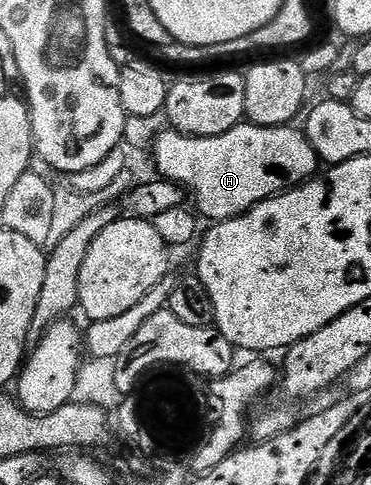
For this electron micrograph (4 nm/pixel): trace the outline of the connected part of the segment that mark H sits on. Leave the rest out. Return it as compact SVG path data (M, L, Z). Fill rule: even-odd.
M243 121L235 129L227 129L227 133L219 133L215 137L191 137L165 129L154 140L151 155L157 166L156 174L184 187L198 216L206 215L209 221L234 219L264 199L281 195L318 174L319 160L311 141L305 136L304 130L297 128L296 131L295 128L293 125L257 127L254 123Z

